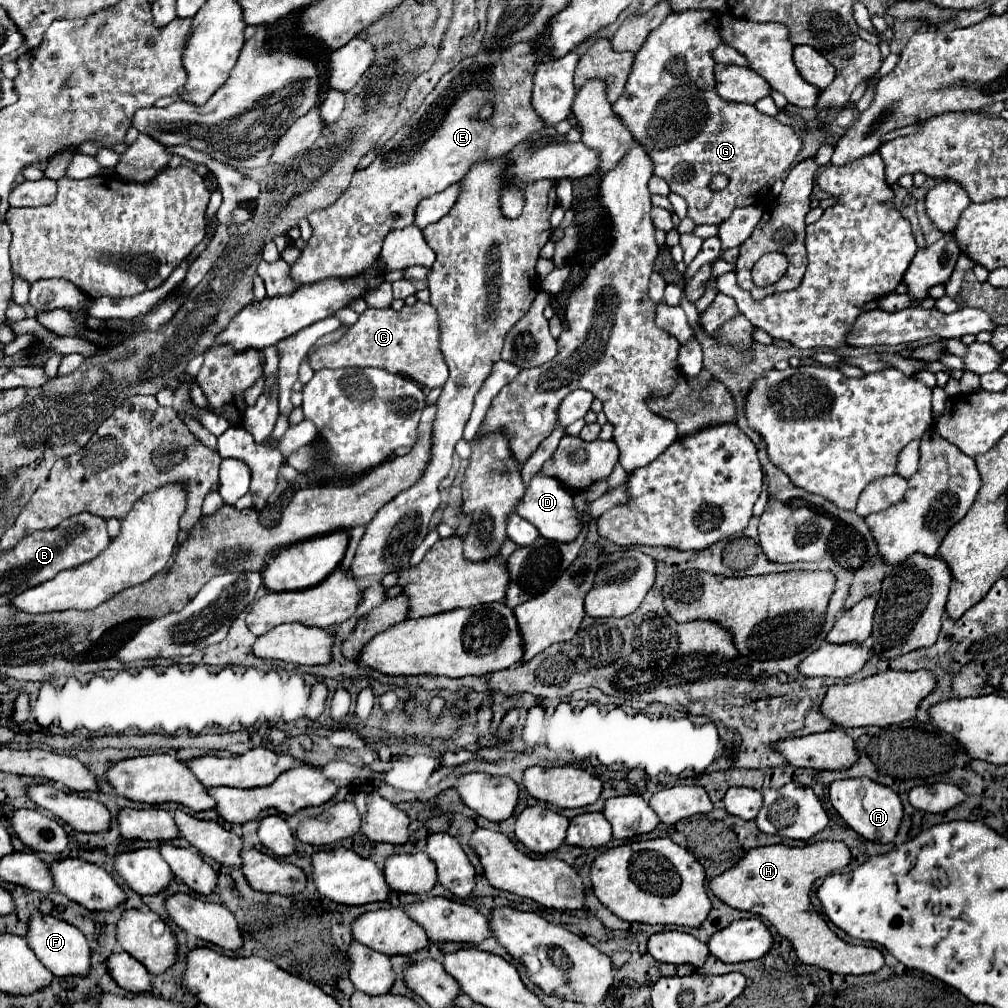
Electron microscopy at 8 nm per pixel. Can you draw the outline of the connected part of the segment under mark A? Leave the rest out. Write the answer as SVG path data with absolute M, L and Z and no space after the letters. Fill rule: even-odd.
M867 777L841 779L841 781L833 781L829 785L829 799L831 799L835 811L843 817L843 821L861 837L865 837L869 841L879 841L879 843L893 841L893 837L899 829L901 817L903 817L903 805L901 805L899 795L891 787L871 781Z

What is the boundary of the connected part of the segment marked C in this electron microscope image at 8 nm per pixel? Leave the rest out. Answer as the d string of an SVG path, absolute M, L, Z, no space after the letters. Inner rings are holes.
M417 301L411 307L405 305L401 311L395 311L391 307L389 309L373 309L373 307L369 307L367 311L363 311L359 315L357 323L347 327L345 335L339 341L317 347L315 351L311 351L307 355L307 359L309 359L309 365L311 365L313 371L319 371L323 367L329 367L329 369L337 369L337 367L379 367L379 369L385 369L389 373L407 375L425 389L443 387L443 383L447 381L447 365L445 365L443 355L439 351L437 315L435 315L435 309L429 303L421 303L421 301Z

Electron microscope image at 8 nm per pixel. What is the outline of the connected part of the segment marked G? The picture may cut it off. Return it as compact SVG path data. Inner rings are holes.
M707 9L671 11L637 51L625 91L613 105L613 111L631 129L633 137L645 145L653 159L655 175L663 177L669 183L669 189L687 201L687 217L693 219L695 225L721 225L729 219L733 209L761 205L773 183L793 167L803 147L803 139L793 127L779 123L775 117L763 115L755 105L727 103L715 93L715 59L711 51L721 43L719 17L719 13ZM715 175L725 175L729 179L729 185L723 191L713 191L709 187Z

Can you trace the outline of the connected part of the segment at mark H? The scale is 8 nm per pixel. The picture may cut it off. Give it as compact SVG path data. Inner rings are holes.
M817 841L803 847L767 845L747 851L729 871L709 879L709 889L725 905L759 915L773 925L781 937L785 937L801 963L813 965L839 975L863 975L875 973L883 967L883 955L875 947L855 947L839 939L829 925L813 911L809 901L811 885L817 877L825 877L831 871L843 869L851 859L847 845L839 841Z

